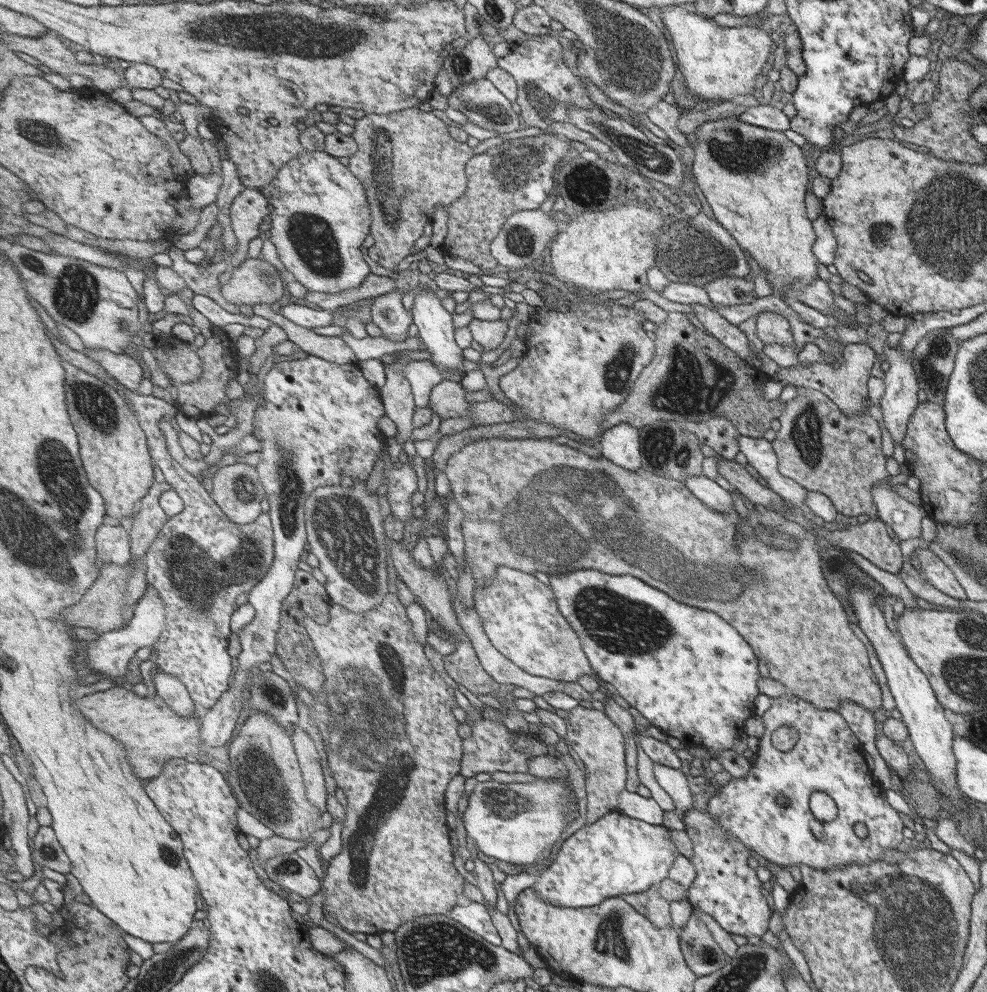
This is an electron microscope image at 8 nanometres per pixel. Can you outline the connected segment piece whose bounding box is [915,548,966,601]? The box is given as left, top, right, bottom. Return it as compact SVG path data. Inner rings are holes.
M929 548L915 549L915 555L919 561L921 574L924 576L923 579L927 583L953 599L963 601L966 598L963 588L959 586L949 567L945 566L935 554L932 554Z

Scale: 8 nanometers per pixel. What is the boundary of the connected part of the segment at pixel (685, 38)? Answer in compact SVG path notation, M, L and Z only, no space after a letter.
M661 6L659 11L660 20L673 42L687 93L695 100L698 108L753 93L755 80L765 67L770 66L774 35L765 25L723 27L712 17L695 14L687 6Z

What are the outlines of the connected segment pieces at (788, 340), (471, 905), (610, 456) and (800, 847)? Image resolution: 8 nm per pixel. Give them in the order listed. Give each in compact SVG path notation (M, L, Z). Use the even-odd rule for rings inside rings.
M763 312L757 315L755 336L764 344L786 344L799 349L793 338L793 331L783 314Z
M462 901L453 910L449 912L449 916L453 917L457 922L464 924L473 932L480 934L489 942L501 946L501 936L491 920L491 914L485 904L479 902Z
M621 423L605 429L595 444L595 452L625 470L641 468L638 428Z
M785 694L771 699L771 706L760 716L765 733L758 738L758 747L754 752L756 759L750 763L748 773L741 778L731 778L719 788L719 792L707 803L709 816L725 832L734 836L745 848L753 850L761 858L777 864L783 869L789 866L808 866L830 870L840 868L844 864L869 864L880 860L887 848L895 846L903 840L901 830L903 823L897 812L885 802L878 782L869 776L869 768L865 766L861 744L848 727L844 717L837 711L818 709L809 701ZM779 726L792 726L798 733L798 739L792 749L786 753L777 751L769 741L771 732ZM813 792L823 792L831 796L838 813L831 822L817 820L808 807L809 796ZM861 822L867 828L867 837L859 838L853 832L853 824Z

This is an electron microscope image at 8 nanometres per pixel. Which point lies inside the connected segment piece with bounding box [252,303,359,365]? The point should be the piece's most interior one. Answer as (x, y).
(336, 349)

